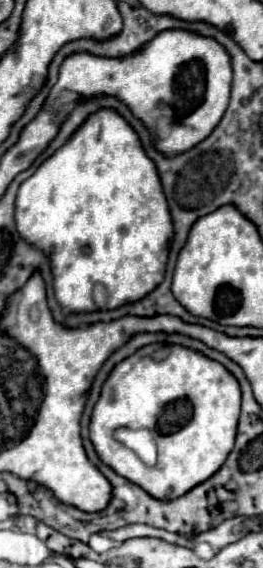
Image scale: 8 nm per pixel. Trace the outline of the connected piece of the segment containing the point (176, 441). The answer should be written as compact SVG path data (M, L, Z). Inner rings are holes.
M152 343L138 349L134 355L126 357L110 371L108 379L102 385L100 399L92 411L90 441L94 443L98 457L102 457L102 463L110 465L118 475L140 485L146 493L150 493L156 499L176 499L186 491L190 491L192 487L196 487L198 483L206 481L224 465L228 453L234 447L234 437L240 417L240 399L242 399L242 391L238 389L238 381L234 381L234 375L222 363L182 345ZM118 427L132 427L132 429L148 427L156 431L158 461L154 467L140 463L140 459L132 449L122 447L114 439L114 429Z

